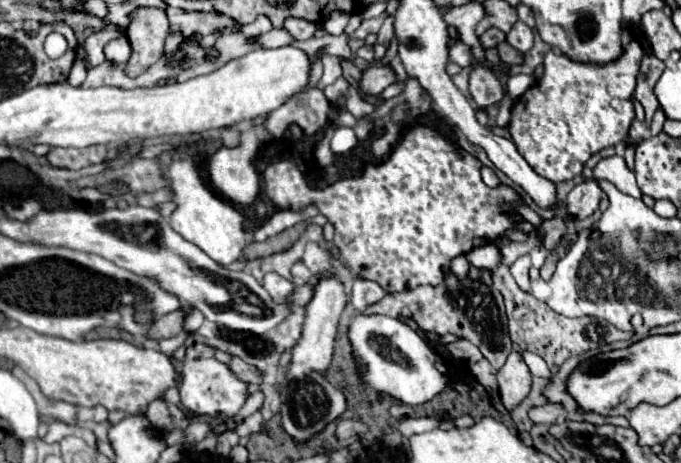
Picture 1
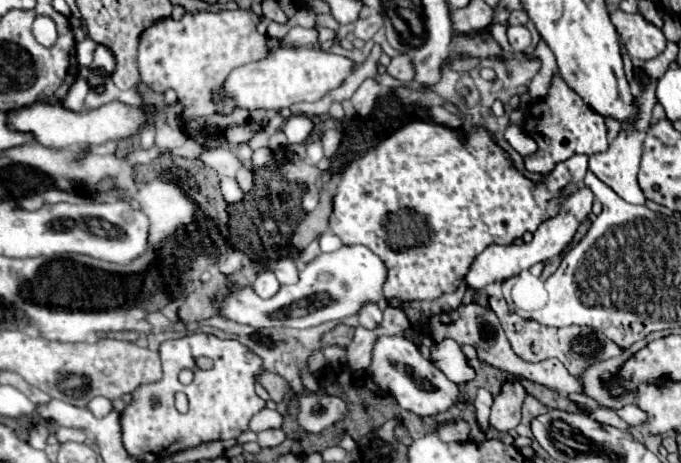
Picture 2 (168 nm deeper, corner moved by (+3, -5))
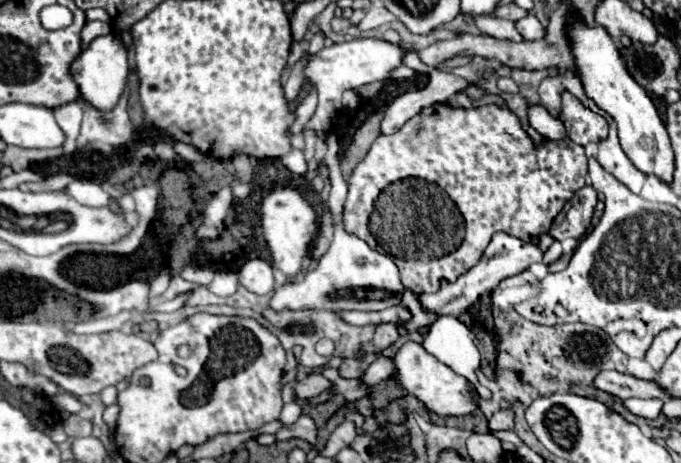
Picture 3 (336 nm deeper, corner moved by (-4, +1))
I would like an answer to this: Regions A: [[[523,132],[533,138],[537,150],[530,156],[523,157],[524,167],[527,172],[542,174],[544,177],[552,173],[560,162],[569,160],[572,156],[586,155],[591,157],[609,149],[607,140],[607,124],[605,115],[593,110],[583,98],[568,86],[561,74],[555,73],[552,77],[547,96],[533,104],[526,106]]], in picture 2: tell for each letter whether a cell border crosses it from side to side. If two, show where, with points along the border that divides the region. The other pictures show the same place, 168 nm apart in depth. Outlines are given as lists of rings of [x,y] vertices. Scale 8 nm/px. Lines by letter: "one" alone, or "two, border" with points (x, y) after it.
A: one

